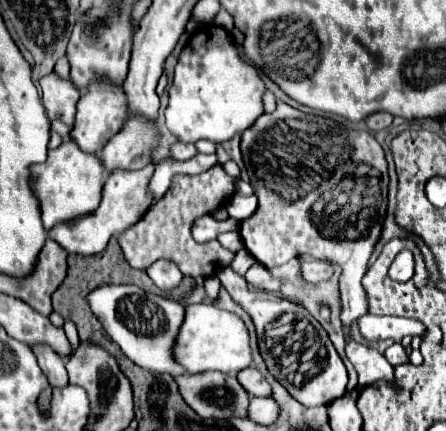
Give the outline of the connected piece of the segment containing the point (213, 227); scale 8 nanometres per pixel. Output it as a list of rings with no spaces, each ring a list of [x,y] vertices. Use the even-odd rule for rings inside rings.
[[[204,215],[194,223],[192,233],[194,233],[196,241],[206,243],[206,241],[216,239],[224,231],[238,231],[238,227],[240,227],[240,221],[236,221],[236,219],[228,217],[228,219],[220,221],[220,219],[214,219],[212,215]]]

